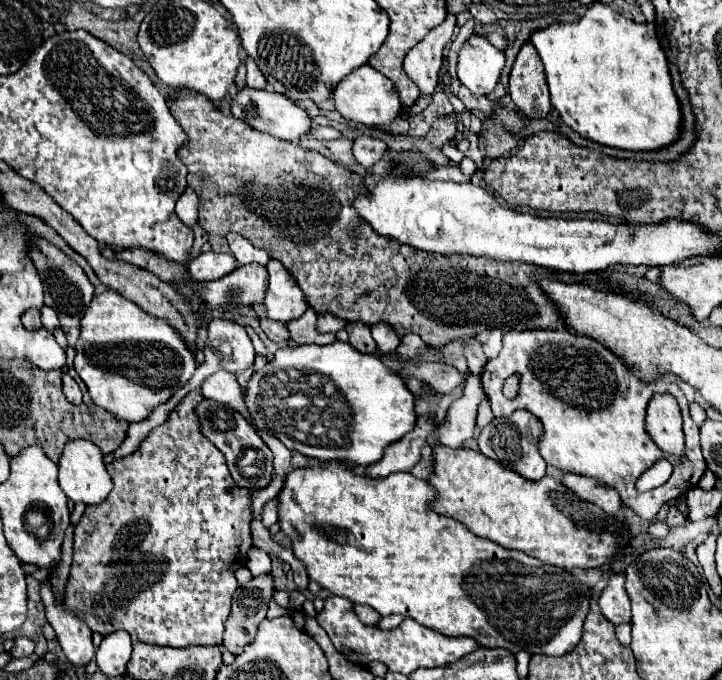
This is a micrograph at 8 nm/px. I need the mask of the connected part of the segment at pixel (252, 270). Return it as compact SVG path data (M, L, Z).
M242 265L236 267L228 277L212 283L192 283L194 291L202 301L222 307L222 305L252 305L264 301L264 291L268 287L268 271L264 265Z

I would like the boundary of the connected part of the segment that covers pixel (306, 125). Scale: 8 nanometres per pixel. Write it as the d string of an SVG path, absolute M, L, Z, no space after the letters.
M244 87L232 101L232 115L236 119L242 119L256 131L270 133L272 137L290 141L290 143L298 143L304 135L310 135L310 129L312 129L312 117L308 115L308 111L296 105L294 101L290 101L288 97L278 95L276 91L256 91L256 89Z

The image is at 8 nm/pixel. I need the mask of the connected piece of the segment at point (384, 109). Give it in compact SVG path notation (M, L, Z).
M362 65L356 71L352 71L350 75L346 75L334 87L332 99L336 103L336 111L342 117L346 117L354 123L362 123L362 125L388 125L388 123L392 123L394 117L398 117L400 107L402 107L390 79L384 77L380 71L372 69L370 65Z

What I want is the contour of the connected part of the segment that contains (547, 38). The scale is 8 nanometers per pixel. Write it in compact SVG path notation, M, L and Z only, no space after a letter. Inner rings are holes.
M596 3L580 21L554 23L532 31L528 41L536 47L544 63L552 105L558 109L562 121L582 137L628 151L652 151L678 139L682 121L680 105L672 89L666 55L652 23L630 21L608 5Z

